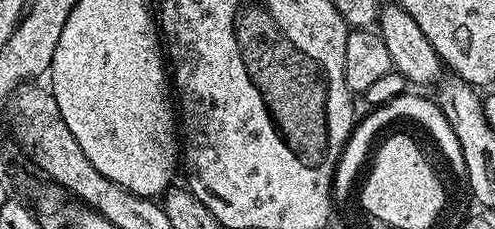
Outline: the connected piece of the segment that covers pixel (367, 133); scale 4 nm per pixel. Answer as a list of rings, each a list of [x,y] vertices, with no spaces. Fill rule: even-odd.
[[[407,92],[392,100],[388,105],[375,107],[363,121],[362,119],[355,125],[351,136],[349,137],[345,147],[342,149],[340,159],[336,165],[333,176],[333,185],[331,193],[335,201],[342,198],[348,198],[352,193],[354,180],[359,172],[365,167],[369,154],[371,153],[376,135],[384,126],[388,125],[396,118],[406,118],[405,121],[416,123],[424,126],[431,134],[433,143],[436,145],[437,151],[442,152],[445,160],[448,162],[453,173],[451,175],[458,180],[465,179],[467,168],[465,167],[464,152],[461,151],[460,140],[456,137],[456,132],[448,123],[448,118],[444,116],[444,112],[435,99],[424,96],[418,96],[413,92]],[[370,150],[370,151],[369,151]],[[367,156],[367,158],[366,158]]]

